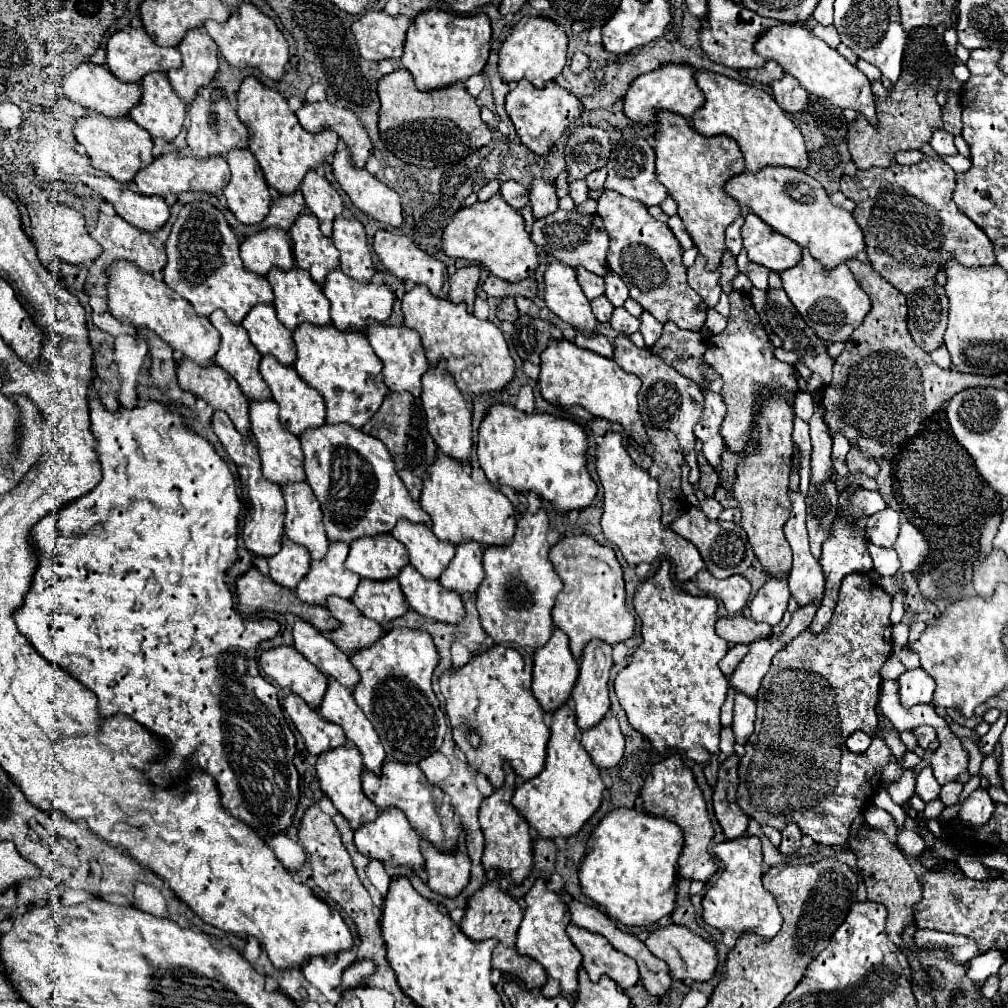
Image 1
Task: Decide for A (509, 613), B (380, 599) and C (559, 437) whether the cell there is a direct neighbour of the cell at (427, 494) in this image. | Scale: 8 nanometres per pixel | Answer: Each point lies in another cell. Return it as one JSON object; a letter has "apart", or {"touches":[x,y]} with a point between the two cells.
{"A":{"touches":[510,539]},"B":"apart","C":{"touches":[492,483]}}

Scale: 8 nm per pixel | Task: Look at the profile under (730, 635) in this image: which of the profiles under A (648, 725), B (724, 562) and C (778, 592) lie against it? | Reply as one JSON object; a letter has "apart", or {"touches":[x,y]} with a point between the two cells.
{"A":{"touches":[720,636]},"B":"apart","C":{"touches":[758,621]}}

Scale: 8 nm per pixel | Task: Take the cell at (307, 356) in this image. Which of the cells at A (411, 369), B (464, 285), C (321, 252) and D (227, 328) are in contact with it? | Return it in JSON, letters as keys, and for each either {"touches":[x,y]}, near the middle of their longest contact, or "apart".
{"A":{"touches":[379,359]},"B":"apart","C":"apart","D":"apart"}

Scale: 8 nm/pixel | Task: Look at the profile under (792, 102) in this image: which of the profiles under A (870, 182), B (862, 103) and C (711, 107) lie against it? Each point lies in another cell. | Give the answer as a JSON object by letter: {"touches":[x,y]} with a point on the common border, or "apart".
{"A":"apart","B":{"touches":[798,82]},"C":{"touches":[780,106]}}

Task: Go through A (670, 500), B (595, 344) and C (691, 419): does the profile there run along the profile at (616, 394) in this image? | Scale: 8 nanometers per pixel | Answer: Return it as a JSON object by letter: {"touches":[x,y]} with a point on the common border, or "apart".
{"A":{"touches":[647,437]},"B":{"touches":[592,351]},"C":{"touches":[638,389]}}

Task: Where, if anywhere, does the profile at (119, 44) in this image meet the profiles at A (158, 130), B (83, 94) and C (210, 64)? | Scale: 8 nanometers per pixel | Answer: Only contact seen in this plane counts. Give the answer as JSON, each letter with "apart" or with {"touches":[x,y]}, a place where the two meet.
{"A":{"touches":[151,72]},"B":{"touches":[118,77]},"C":{"touches":[181,60]}}

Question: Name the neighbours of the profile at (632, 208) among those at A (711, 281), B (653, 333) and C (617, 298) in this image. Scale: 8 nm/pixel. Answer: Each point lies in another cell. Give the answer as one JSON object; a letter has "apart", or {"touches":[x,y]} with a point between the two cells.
{"A":{"touches":[694,290]},"B":{"touches":[653,316]},"C":{"touches":[622,280]}}

